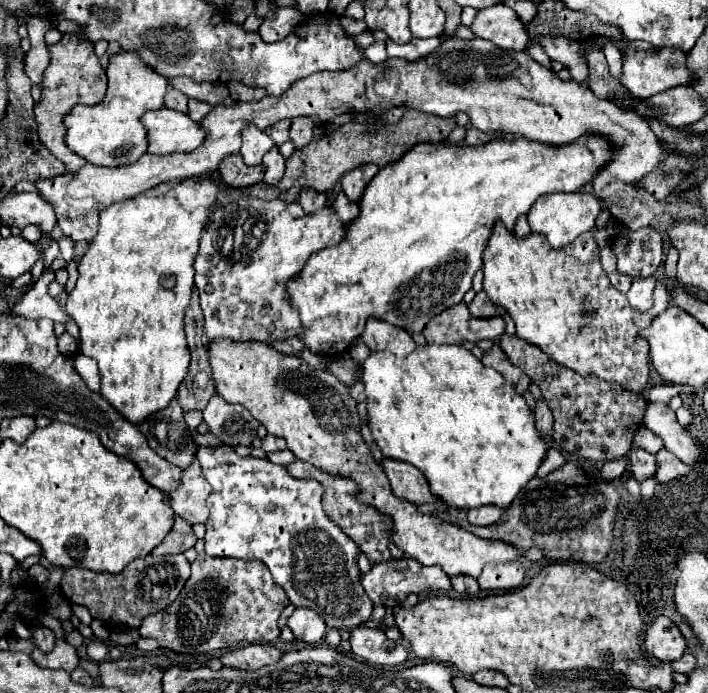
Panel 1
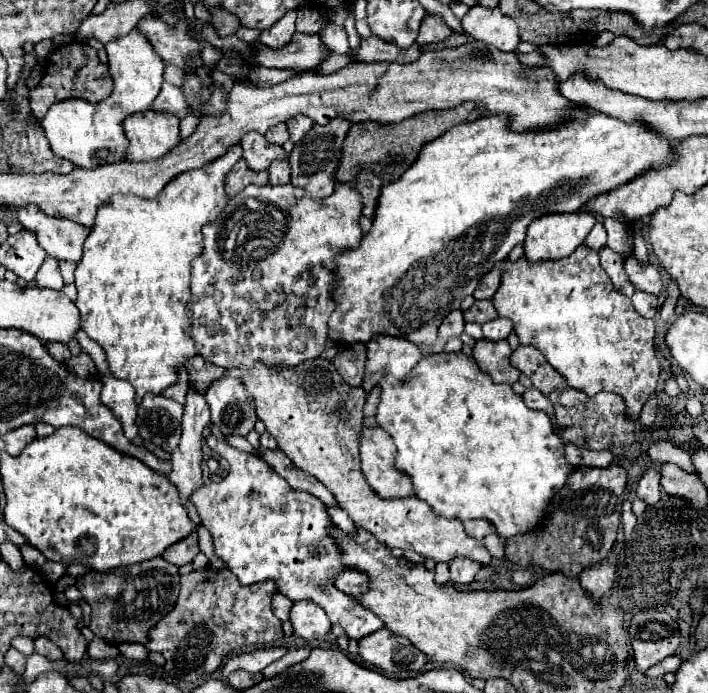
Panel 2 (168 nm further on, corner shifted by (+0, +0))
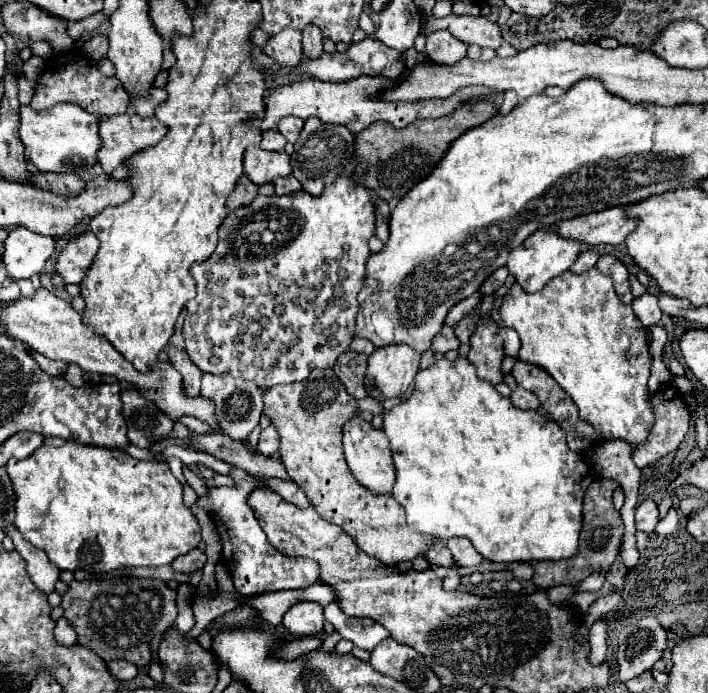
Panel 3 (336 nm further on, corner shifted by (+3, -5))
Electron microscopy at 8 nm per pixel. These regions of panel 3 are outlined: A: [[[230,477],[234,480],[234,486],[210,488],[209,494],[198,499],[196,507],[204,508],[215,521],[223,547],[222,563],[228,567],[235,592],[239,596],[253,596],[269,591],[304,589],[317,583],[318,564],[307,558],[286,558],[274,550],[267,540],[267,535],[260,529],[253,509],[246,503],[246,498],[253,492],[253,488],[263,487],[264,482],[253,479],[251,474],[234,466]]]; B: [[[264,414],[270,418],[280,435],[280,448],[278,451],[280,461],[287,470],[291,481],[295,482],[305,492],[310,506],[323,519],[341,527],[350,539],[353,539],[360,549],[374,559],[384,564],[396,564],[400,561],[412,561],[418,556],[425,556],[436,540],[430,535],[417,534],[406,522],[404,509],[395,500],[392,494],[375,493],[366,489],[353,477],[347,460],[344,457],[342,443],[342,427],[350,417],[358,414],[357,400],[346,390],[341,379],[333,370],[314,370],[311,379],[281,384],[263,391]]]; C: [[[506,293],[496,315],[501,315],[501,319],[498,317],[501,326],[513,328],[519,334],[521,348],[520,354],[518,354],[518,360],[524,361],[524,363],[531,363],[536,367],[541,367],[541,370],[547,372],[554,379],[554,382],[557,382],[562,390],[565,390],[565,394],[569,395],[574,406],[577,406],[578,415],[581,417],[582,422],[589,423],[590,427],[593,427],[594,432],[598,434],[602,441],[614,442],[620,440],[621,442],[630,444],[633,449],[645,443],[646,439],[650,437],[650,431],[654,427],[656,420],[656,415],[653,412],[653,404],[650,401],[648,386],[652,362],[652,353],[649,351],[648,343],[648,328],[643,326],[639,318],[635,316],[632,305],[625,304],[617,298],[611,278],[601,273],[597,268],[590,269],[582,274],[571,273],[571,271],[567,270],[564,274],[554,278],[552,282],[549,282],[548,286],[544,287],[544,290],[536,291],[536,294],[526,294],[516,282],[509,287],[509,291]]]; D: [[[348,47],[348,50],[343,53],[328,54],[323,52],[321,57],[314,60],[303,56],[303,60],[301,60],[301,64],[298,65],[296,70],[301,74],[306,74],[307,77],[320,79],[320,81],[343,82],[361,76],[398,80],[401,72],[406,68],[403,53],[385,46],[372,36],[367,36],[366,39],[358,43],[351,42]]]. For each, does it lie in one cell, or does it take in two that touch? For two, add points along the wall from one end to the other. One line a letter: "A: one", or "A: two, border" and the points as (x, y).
A: one
B: one
C: one
D: one

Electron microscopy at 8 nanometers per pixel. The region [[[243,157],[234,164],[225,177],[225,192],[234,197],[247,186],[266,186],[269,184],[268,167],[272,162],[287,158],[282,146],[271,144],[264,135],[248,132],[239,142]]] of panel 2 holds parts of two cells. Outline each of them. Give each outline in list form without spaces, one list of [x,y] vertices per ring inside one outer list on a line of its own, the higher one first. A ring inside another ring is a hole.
[[[248,132],[239,142],[243,152],[243,158],[251,170],[267,171],[272,162],[287,158],[282,146],[271,144],[264,135],[257,132]]]
[[[243,157],[234,164],[225,177],[225,192],[228,197],[234,197],[247,186],[266,186],[269,184],[268,171],[251,170]]]

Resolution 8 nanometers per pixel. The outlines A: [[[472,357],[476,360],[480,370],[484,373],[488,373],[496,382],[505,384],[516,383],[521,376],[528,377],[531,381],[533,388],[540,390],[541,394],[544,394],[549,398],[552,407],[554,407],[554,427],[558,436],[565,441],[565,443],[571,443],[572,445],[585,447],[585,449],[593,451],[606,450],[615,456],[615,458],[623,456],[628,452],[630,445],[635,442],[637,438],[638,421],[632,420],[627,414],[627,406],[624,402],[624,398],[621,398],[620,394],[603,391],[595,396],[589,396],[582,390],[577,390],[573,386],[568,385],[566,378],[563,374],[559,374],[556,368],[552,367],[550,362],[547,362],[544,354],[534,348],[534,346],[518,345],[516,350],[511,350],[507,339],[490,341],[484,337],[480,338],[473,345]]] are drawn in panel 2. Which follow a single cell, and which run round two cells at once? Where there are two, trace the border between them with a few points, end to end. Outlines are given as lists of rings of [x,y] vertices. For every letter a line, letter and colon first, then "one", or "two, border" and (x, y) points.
A: two, border (513, 351), (509, 355), (509, 361), (522, 375)

